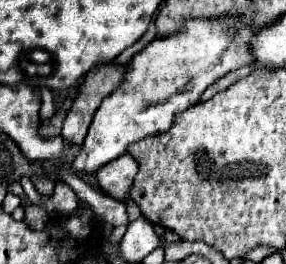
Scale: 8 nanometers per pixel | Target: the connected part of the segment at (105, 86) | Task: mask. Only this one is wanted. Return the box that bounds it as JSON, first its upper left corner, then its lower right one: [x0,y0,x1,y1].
[62,63,126,145]

